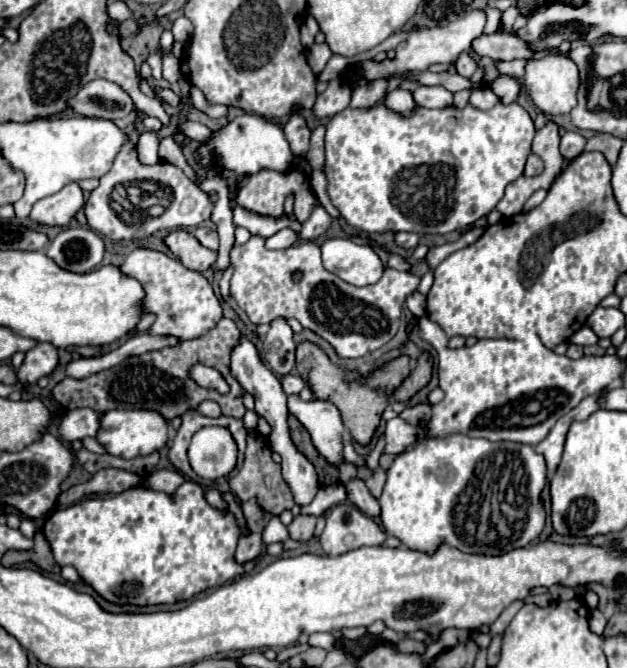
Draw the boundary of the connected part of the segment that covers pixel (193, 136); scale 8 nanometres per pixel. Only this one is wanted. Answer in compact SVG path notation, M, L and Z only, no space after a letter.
M184 122L184 124L178 126L178 132L184 132L196 144L198 142L206 142L212 136L210 128L204 126L204 124L198 124L198 122Z

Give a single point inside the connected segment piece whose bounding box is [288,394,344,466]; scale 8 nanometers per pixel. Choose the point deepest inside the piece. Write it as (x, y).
(321, 419)

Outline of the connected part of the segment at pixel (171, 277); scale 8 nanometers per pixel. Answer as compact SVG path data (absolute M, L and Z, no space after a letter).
M136 248L120 264L124 276L136 278L144 288L144 298L140 300L142 314L154 314L156 320L150 326L154 336L174 336L180 342L202 338L208 334L222 318L222 302L214 294L212 284L196 270L182 266L178 258L170 258L164 252Z

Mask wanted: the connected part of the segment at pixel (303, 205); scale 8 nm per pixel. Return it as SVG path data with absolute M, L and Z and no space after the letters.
M290 168L288 174L280 174L276 170L260 170L256 172L248 184L240 190L238 194L238 204L246 210L252 210L252 212L258 212L258 214L264 214L264 216L284 216L284 200L288 194L294 194L296 196L296 202L294 202L294 216L298 222L304 222L308 218L308 214L312 212L312 202L314 202L314 194L310 190L310 182L306 178L306 174L300 174L298 170Z

